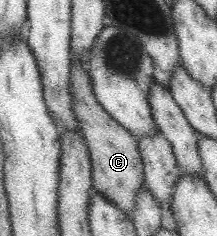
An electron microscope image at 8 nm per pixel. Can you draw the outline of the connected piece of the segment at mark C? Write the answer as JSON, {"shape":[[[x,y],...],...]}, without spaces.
{"shape":[[[71,53],[69,61],[68,91],[73,118],[79,127],[79,134],[89,153],[91,163],[91,190],[108,198],[125,214],[135,202],[135,193],[143,187],[142,162],[135,137],[116,123],[95,100],[87,68]]]}

